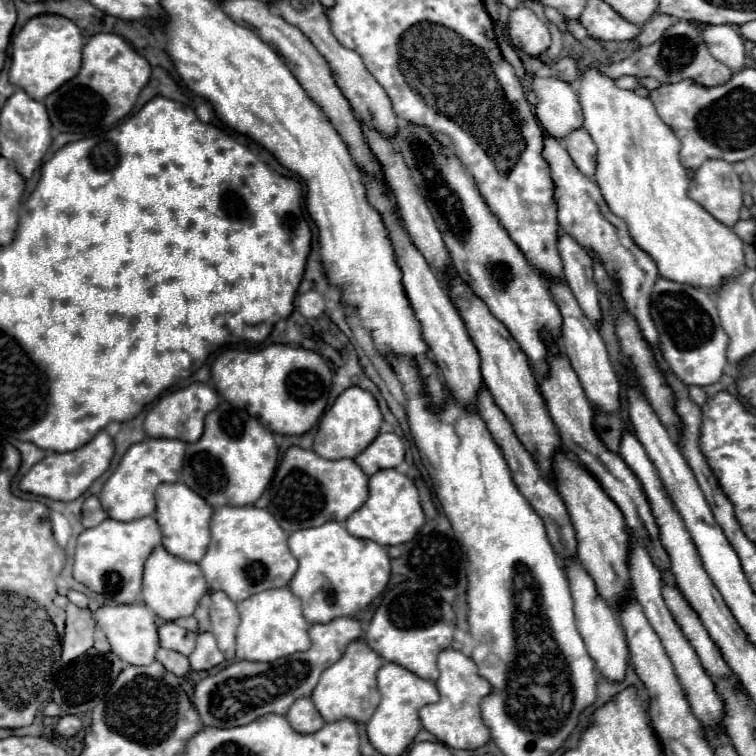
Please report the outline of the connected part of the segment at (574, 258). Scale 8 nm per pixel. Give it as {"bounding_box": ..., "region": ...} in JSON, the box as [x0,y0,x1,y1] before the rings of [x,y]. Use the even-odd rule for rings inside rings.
{"bounding_box":[558,233,602,323],"region":[[[566,233],[558,235],[558,253],[564,265],[564,281],[572,287],[572,293],[576,295],[580,307],[584,307],[588,319],[598,323],[602,311],[598,305],[600,289],[592,279],[592,257]]]}

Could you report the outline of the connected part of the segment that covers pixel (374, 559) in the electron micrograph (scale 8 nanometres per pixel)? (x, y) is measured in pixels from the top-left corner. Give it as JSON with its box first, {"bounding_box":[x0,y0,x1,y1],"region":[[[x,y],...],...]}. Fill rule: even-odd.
{"bounding_box":[288,521,390,623],"region":[[[336,521],[292,533],[288,547],[298,559],[298,571],[288,587],[294,595],[300,595],[304,617],[310,623],[328,623],[336,617],[354,615],[366,609],[384,591],[390,579],[390,557],[386,547],[352,537],[344,525]]]}

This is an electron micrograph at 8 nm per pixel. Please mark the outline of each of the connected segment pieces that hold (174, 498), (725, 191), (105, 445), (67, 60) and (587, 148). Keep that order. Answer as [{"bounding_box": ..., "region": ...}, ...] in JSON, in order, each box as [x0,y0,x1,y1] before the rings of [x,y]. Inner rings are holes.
[{"bounding_box":[156,483,212,563],"region":[[[160,483],[156,489],[156,521],[160,523],[162,529],[162,545],[166,547],[168,553],[188,559],[192,563],[198,563],[204,557],[204,551],[210,543],[210,517],[212,517],[212,507],[196,495],[188,485],[184,483]]]},{"bounding_box":[690,159,742,227],"region":[[[724,159],[704,161],[690,183],[690,197],[726,227],[734,227],[740,219],[742,183],[732,171],[732,163]]]},{"bounding_box":[20,431,114,501],"region":[[[100,431],[90,443],[70,453],[50,453],[42,461],[38,461],[20,481],[20,489],[26,493],[58,499],[58,501],[74,501],[78,499],[108,467],[114,455],[112,437],[106,431]]]},{"bounding_box":[10,15,84,101],"region":[[[36,15],[26,21],[26,25],[12,39],[12,63],[10,63],[10,83],[26,91],[32,99],[44,101],[56,87],[64,85],[76,71],[80,71],[80,47],[84,39],[76,23],[62,15]]]},{"bounding_box":[562,127,596,179],"region":[[[584,127],[572,131],[568,139],[562,139],[564,147],[568,147],[568,153],[572,155],[574,165],[590,179],[594,179],[596,171],[596,145],[592,143],[590,135],[584,131]]]}]

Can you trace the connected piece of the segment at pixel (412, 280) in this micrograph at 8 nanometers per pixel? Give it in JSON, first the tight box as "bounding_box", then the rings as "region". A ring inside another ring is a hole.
{"bounding_box":[360,169,482,407],"region":[[[360,169],[360,173],[362,173],[362,183],[366,187],[368,201],[380,213],[380,219],[384,221],[388,239],[390,239],[392,249],[394,249],[396,263],[398,263],[398,267],[402,271],[402,279],[400,281],[402,281],[404,293],[406,293],[406,297],[410,301],[414,317],[420,321],[420,327],[422,327],[422,333],[424,333],[422,337],[424,337],[424,341],[426,341],[426,345],[430,349],[430,355],[436,361],[436,365],[440,367],[440,375],[444,377],[446,387],[452,391],[454,399],[458,403],[462,403],[464,407],[474,407],[476,405],[476,391],[482,387],[480,355],[478,355],[474,343],[470,341],[470,337],[466,333],[466,327],[464,327],[454,303],[450,301],[446,289],[442,287],[438,275],[426,263],[424,255],[418,251],[418,247],[412,243],[410,235],[406,233],[406,229],[404,229],[404,225],[402,225],[402,221],[398,217],[396,203],[388,195],[388,189],[384,187],[382,181],[378,181],[376,177],[368,175],[364,169]]]}

